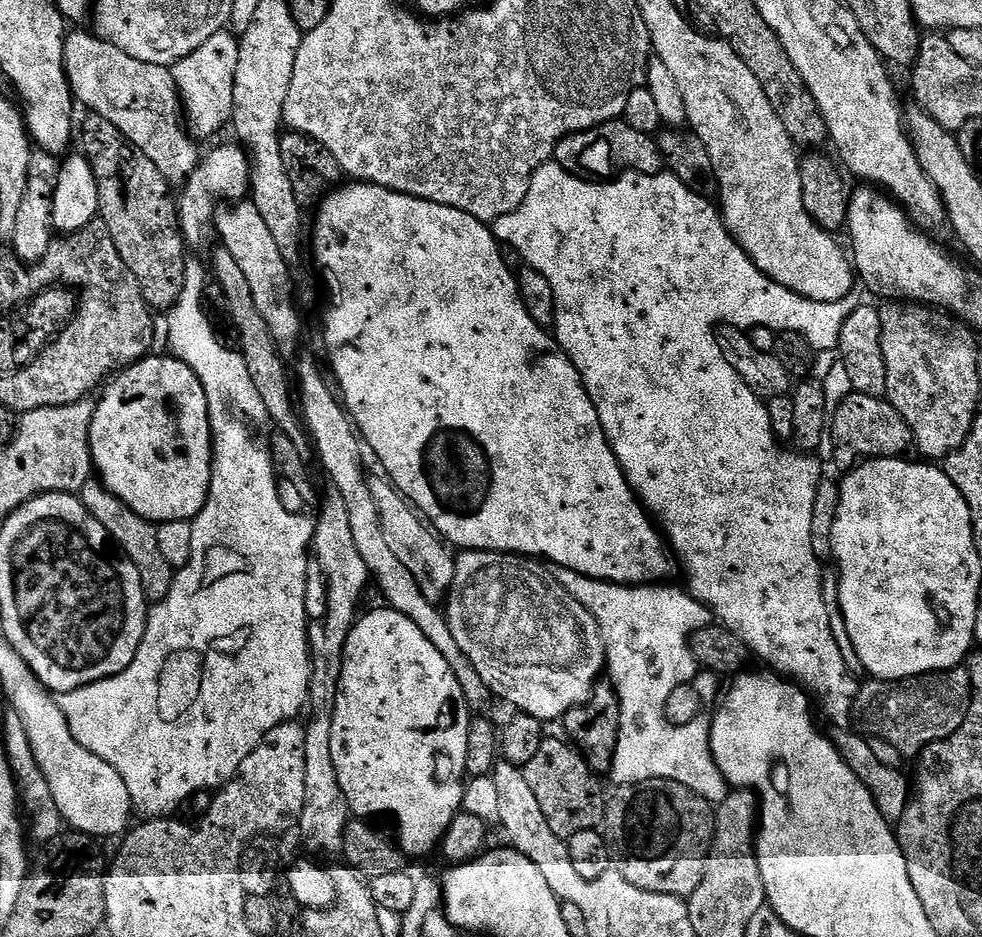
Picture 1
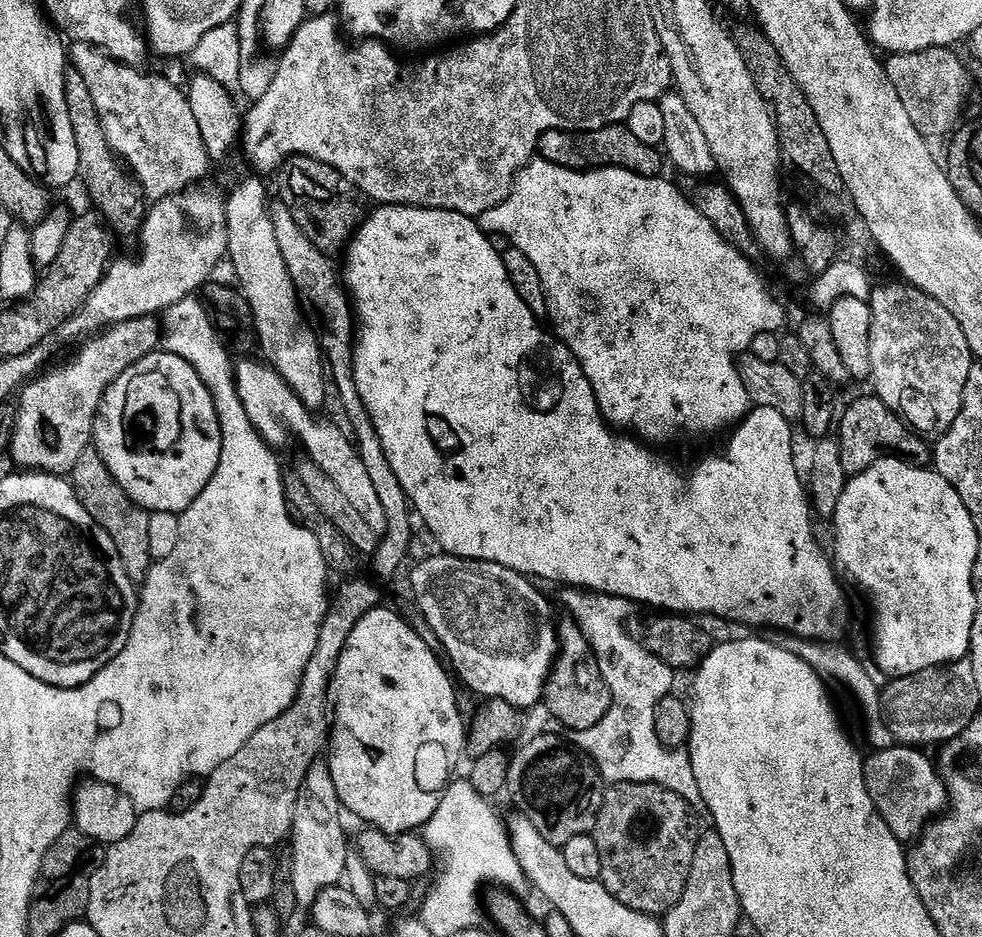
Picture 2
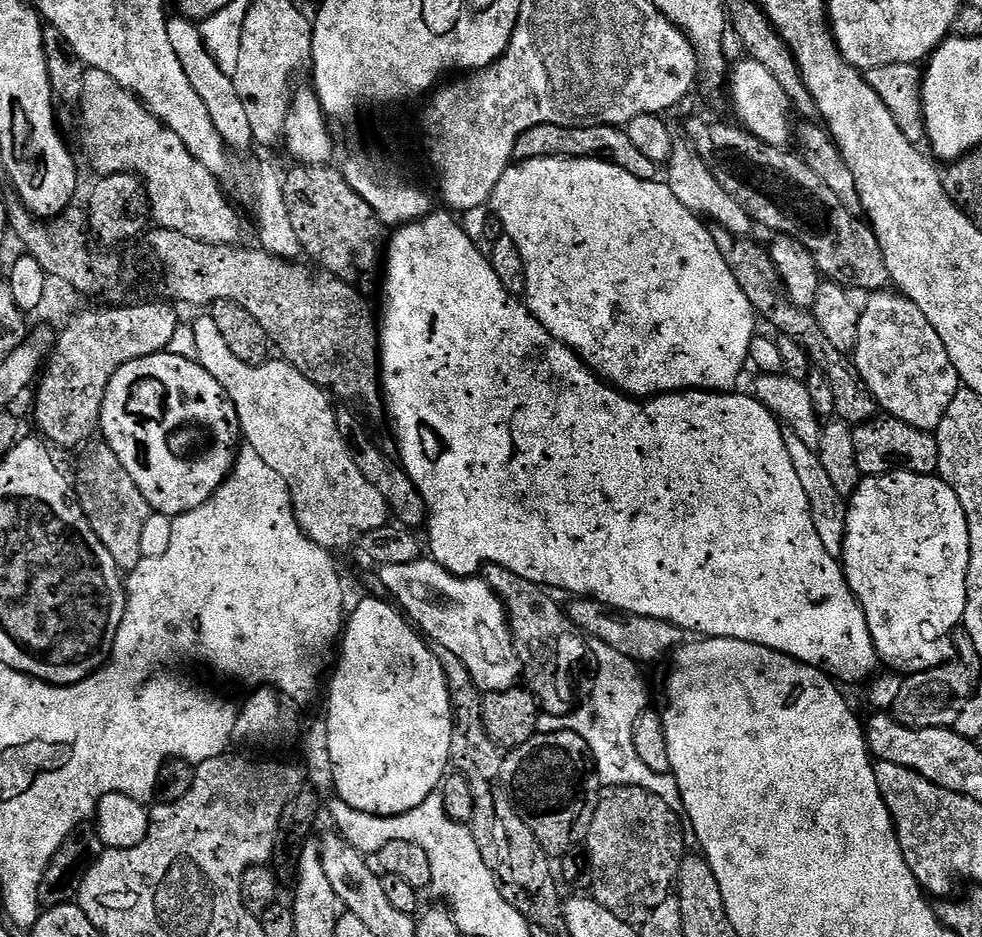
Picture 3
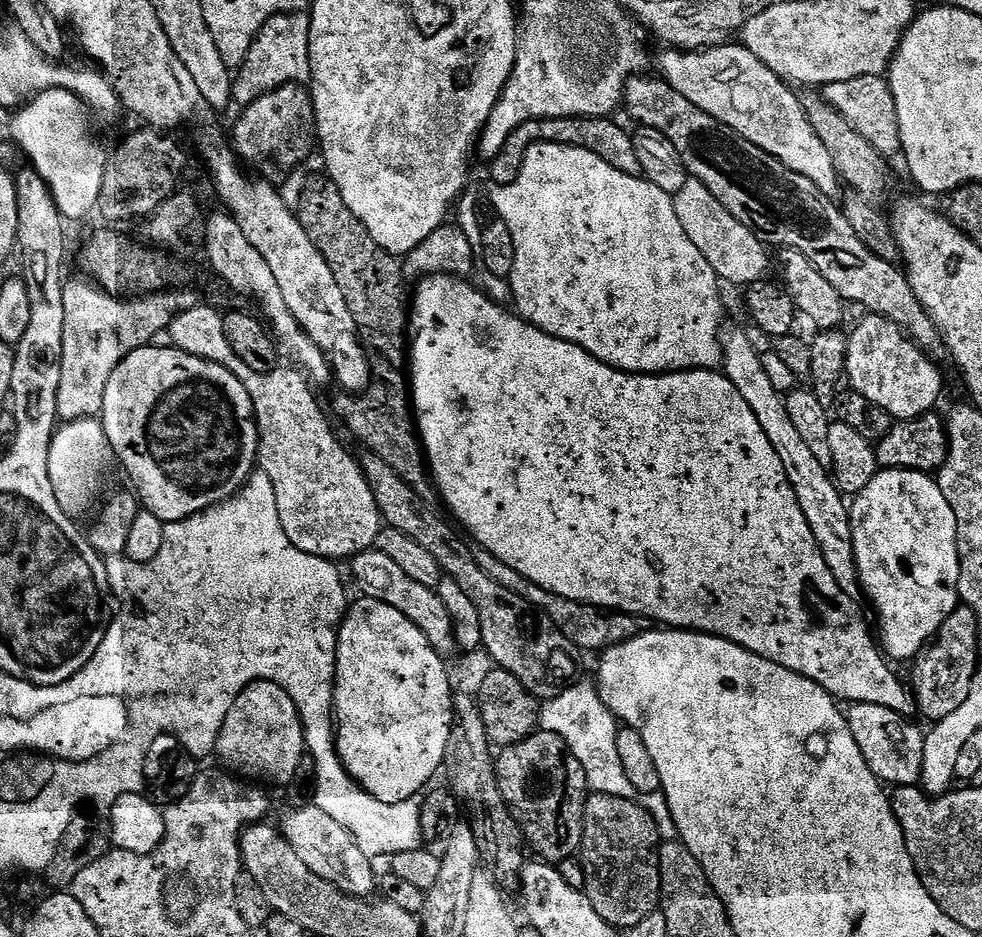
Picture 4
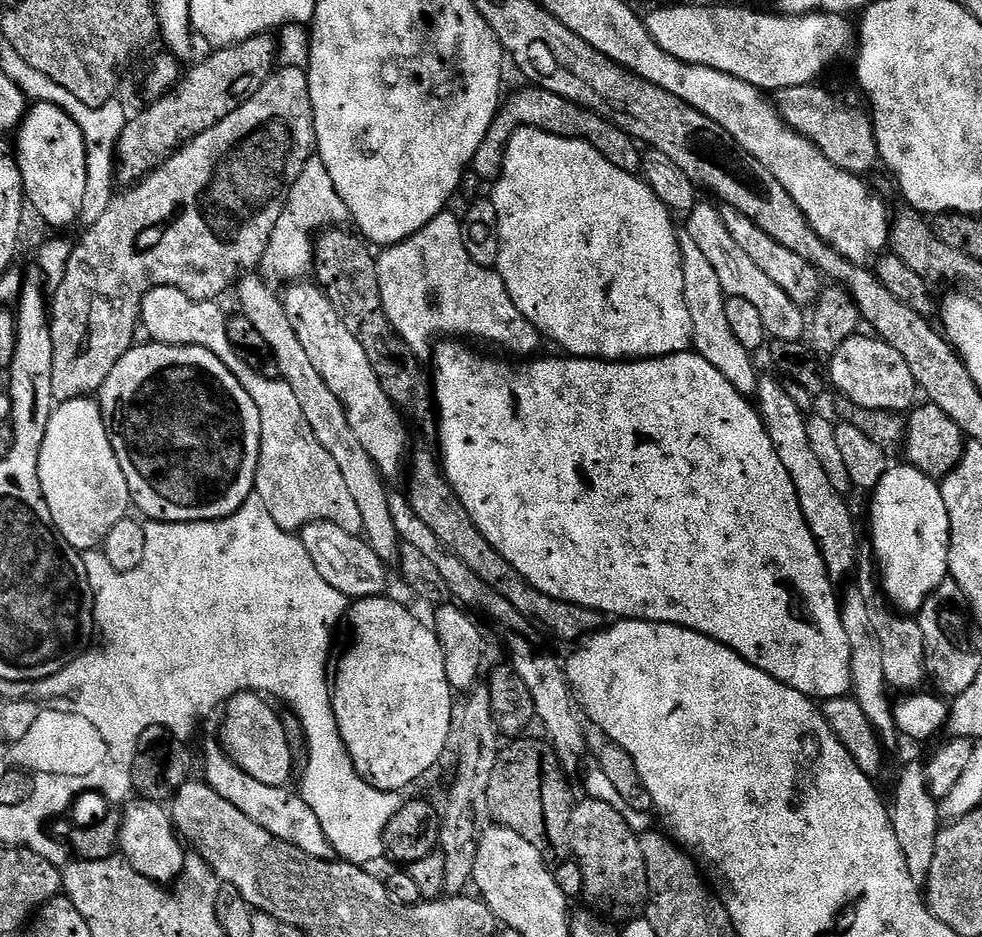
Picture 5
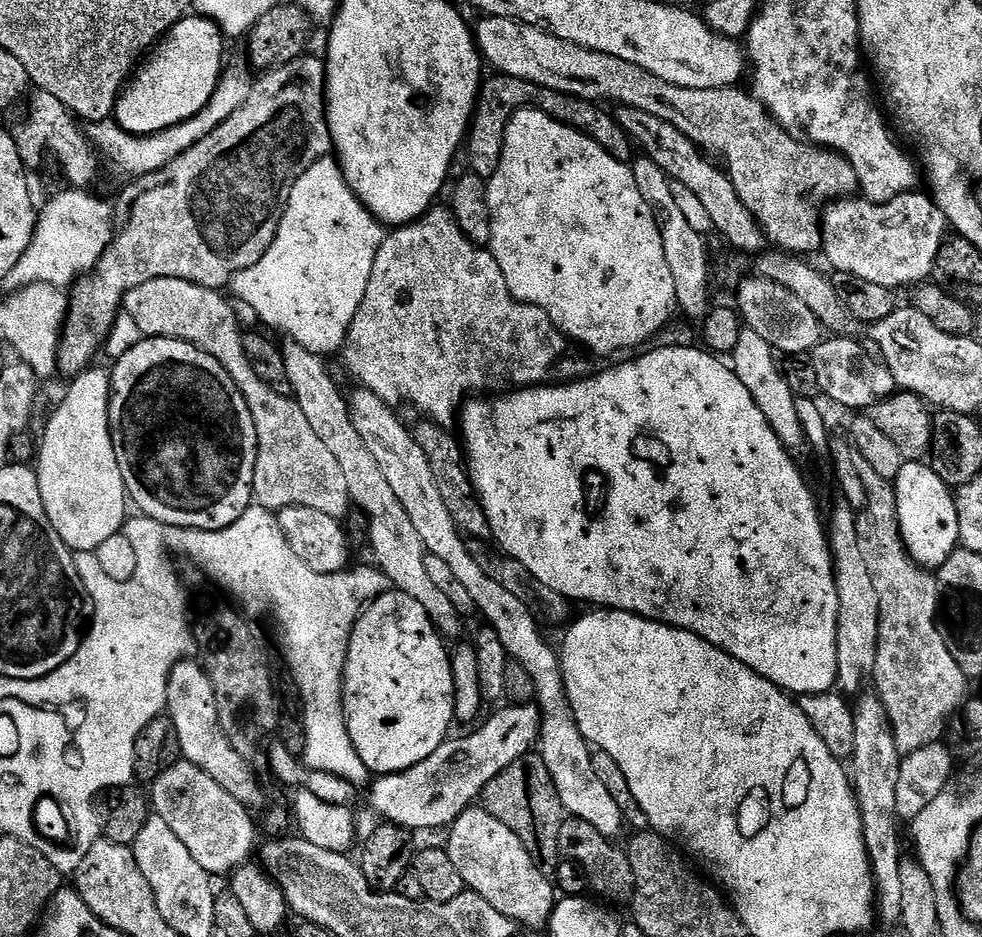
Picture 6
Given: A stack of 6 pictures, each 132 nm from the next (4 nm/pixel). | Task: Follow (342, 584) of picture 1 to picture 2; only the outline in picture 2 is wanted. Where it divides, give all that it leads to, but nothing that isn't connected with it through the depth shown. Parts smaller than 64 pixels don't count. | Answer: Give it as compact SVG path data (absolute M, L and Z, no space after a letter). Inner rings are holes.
M317 758L302 782L302 790L298 790L298 802L294 806L294 822L290 833L290 845L292 844L290 883L294 886L296 902L301 909L311 909L320 891L339 885L344 879L350 836L348 840L340 812L342 813L342 805L338 798L338 790L334 786L334 778L327 763Z

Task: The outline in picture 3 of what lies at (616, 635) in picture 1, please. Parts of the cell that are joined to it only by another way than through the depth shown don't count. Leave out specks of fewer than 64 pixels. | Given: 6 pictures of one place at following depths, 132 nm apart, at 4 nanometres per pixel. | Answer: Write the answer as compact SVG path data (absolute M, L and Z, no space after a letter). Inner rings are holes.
M601 640L591 641L590 656L596 659L597 672L596 689L589 694L588 704L581 703L571 714L553 715L552 721L546 725L547 731L577 732L590 746L601 785L608 788L641 788L650 794L658 794L672 808L679 809L680 787L676 785L676 777L648 769L635 746L637 724L649 707L648 688L640 673L643 672L641 665L618 654L618 650L606 646Z

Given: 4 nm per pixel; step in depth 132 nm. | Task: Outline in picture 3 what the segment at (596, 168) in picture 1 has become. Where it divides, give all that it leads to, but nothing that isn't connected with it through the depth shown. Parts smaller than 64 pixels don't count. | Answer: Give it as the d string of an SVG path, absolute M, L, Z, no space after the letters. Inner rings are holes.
M543 124L530 126L526 134L518 138L514 146L513 161L537 160L538 158L562 158L563 160L604 160L608 164L626 170L626 174L634 174L634 178L654 180L658 176L658 165L650 162L646 154L642 154L630 142L627 131L620 126L586 126L585 128L567 128Z

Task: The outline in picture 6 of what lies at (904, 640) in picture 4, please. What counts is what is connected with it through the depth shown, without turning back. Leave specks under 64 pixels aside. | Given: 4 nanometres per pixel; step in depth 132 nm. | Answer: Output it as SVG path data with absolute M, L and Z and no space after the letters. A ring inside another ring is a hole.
M904 462L895 478L894 487L900 533L908 553L923 568L936 570L960 544L958 510L953 489L942 482L936 471L924 462Z

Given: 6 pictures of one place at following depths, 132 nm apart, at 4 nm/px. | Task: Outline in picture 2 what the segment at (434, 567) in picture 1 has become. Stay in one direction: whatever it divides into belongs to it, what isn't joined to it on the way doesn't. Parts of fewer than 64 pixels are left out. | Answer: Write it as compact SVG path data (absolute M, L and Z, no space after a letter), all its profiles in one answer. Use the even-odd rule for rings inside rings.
M244 358L241 364L239 361L235 365L234 371L238 398L242 398L242 406L246 406L246 415L249 416L254 430L258 430L261 438L273 449L280 450L280 447L288 440L289 428L300 439L301 446L308 451L305 452L307 459L313 460L330 477L334 486L338 486L338 490L342 490L342 494L346 494L346 498L354 505L354 510L358 510L358 514L362 514L362 519L370 525L370 530L374 530L377 534L385 533L387 531L385 507L382 506L382 499L378 498L378 493L374 490L374 483L370 482L369 471L363 465L362 458L357 452L357 445L344 437L344 432L338 425L331 424L328 420L319 420L316 417L319 415L307 408L298 398L298 394L294 394L294 390L290 390L290 386L286 386L282 377L274 369L269 368L267 363L261 362L259 359L257 359L258 361L248 359L252 358Z

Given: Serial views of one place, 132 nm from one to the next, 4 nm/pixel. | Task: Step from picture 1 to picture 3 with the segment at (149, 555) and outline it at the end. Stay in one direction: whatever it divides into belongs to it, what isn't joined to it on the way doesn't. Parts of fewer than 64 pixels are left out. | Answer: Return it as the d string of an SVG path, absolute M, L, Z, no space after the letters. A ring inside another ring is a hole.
M100 438L85 443L79 453L80 462L74 475L74 487L80 509L86 514L91 530L99 541L110 551L121 573L133 572L141 561L142 531L152 511L137 483L127 473L125 466L110 446Z

